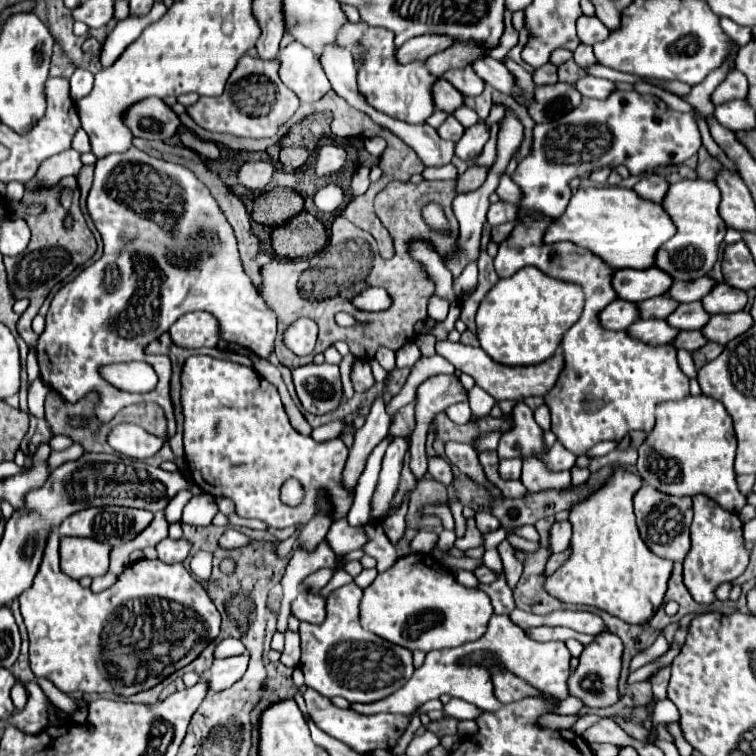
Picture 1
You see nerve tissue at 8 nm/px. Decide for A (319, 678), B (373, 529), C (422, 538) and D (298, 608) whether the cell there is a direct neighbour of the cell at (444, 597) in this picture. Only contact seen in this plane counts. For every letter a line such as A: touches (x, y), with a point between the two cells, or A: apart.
A: touches (375, 633)
B: touches (389, 567)
C: touches (421, 552)
D: apart

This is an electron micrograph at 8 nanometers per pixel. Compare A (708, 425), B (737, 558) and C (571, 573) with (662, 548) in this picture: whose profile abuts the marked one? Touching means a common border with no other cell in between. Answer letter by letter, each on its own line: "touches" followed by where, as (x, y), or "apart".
A: touches (666, 493)
B: touches (689, 531)
C: touches (639, 531)

